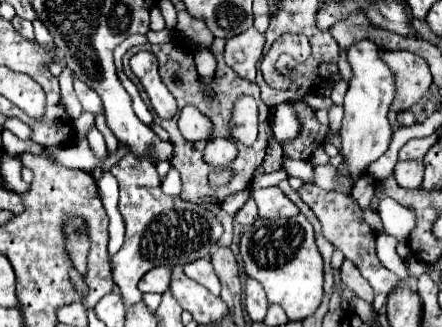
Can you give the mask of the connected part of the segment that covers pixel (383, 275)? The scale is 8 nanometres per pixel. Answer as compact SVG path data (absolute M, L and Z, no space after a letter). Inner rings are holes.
M302 185L298 189L298 195L302 197L302 201L316 213L316 217L322 223L322 233L324 237L344 253L346 259L350 259L358 271L362 273L362 277L372 285L374 289L374 303L372 307L376 311L382 311L386 297L390 295L390 291L394 289L394 285L398 283L398 277L388 271L376 257L376 249L374 249L374 231L370 229L370 225L362 219L362 209L360 205L350 197L350 195L342 195L342 193L330 193L330 191L322 191L316 185Z

